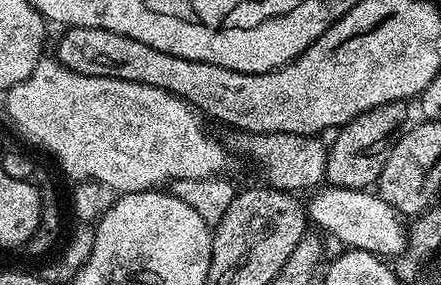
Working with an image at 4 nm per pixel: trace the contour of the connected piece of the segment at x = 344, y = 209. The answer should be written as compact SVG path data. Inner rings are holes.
M323 186L315 194L311 201L306 201L305 211L310 223L320 228L320 233L328 232L348 249L360 248L380 258L398 258L407 249L409 228L404 217L374 191Z

